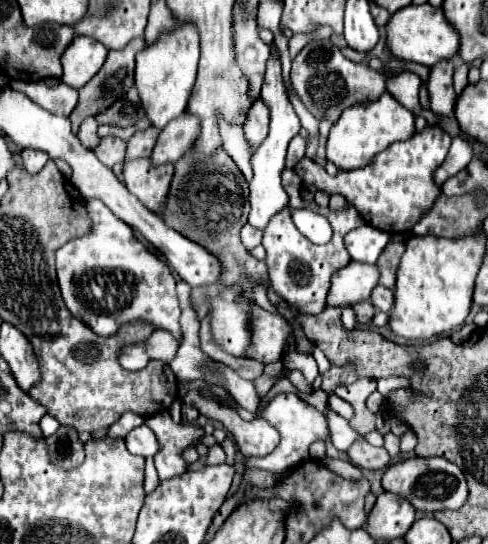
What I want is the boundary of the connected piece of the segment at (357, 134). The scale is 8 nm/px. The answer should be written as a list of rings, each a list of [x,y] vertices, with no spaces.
[[[385,92],[377,102],[357,104],[345,110],[339,122],[333,124],[327,140],[327,160],[333,162],[339,170],[355,170],[367,166],[379,152],[383,152],[393,142],[409,140],[415,134],[415,116],[401,106],[389,92]]]

